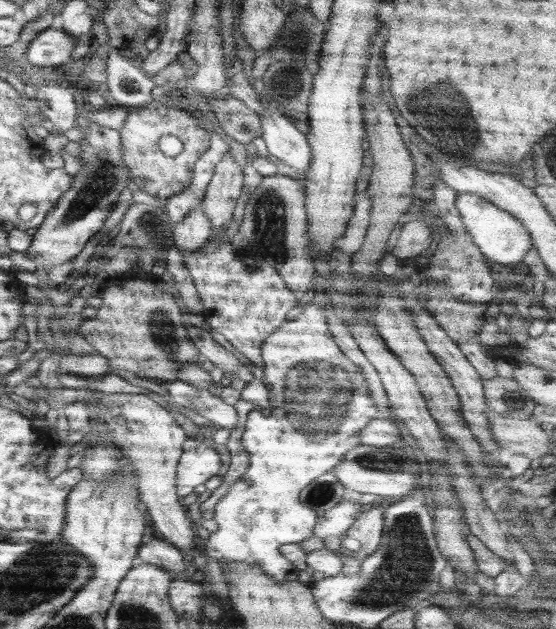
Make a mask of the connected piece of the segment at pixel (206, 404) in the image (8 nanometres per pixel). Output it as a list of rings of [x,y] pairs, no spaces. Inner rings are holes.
[[[181,380],[162,384],[161,391],[169,396],[170,402],[176,408],[182,406],[191,408],[221,429],[226,428],[232,431],[236,427],[237,411],[233,406],[225,404],[217,394],[213,395],[208,390],[199,390]]]

